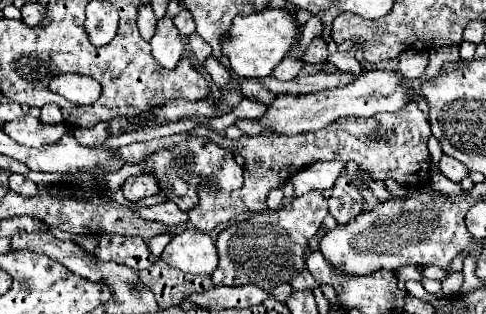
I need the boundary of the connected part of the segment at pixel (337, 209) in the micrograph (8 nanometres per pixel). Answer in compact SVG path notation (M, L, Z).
M346 173L338 177L334 187L322 191L322 195L326 197L328 211L338 225L350 223L364 211L364 197L360 193L360 187L352 179L348 179Z

